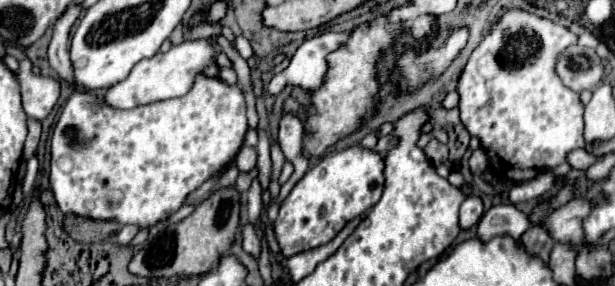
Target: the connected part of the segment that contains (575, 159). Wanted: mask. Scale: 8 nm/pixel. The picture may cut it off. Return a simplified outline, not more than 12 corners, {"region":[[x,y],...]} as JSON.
{"region":[[584,148],[572,150],[566,162],[576,170],[586,170],[598,158]]}

